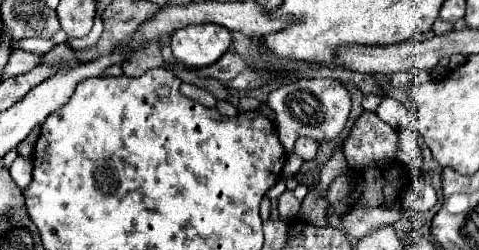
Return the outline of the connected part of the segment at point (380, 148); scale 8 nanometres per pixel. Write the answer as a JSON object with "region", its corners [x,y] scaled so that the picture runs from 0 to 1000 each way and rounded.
{"region":[[[756,448],[714,600],[731,672],[760,672],[768,656],[789,664],[802,640],[823,632],[831,600],[831,536],[781,448]]]}

